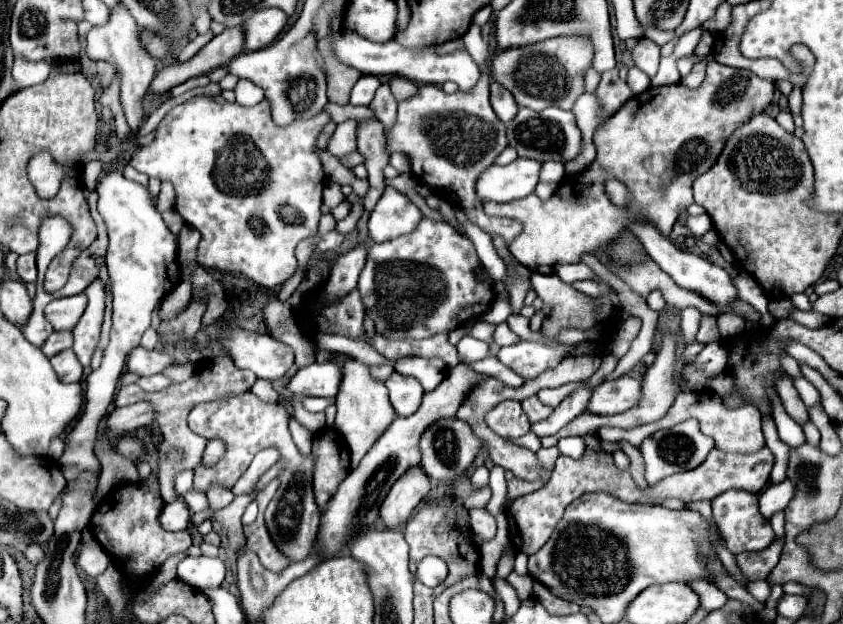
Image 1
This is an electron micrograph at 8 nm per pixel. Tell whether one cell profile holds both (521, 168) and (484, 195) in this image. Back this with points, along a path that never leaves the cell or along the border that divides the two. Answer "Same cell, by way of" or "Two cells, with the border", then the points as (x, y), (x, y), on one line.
Same cell, by way of (516, 174)

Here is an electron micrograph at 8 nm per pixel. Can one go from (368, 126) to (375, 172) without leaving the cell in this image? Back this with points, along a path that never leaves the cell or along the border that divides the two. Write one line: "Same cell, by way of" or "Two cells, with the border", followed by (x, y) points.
Same cell, by way of (376, 139)

